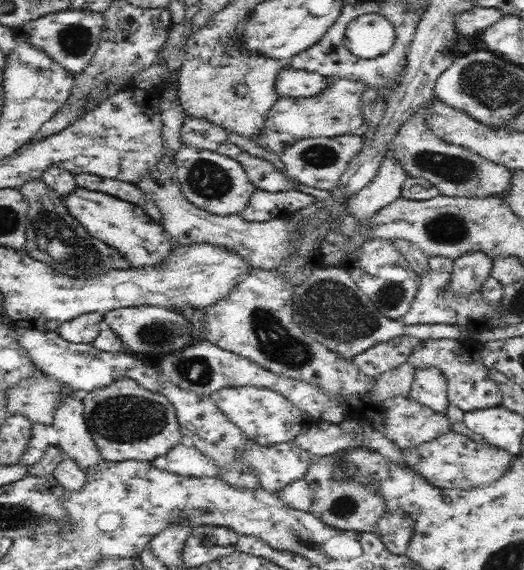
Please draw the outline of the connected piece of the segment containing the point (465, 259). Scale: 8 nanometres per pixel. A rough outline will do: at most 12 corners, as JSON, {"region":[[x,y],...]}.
{"region":[[483,250],[454,260],[451,287],[457,293],[481,289],[495,258]]}

